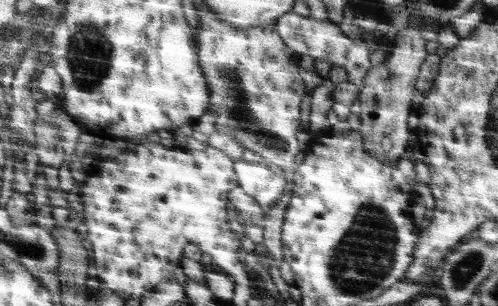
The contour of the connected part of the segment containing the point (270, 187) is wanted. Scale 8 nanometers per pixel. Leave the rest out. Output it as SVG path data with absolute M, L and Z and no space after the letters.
M239 159L236 161L238 187L254 198L266 217L273 202L278 202L286 189L285 178L270 171L265 162L256 164Z

